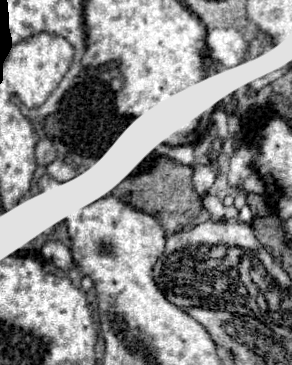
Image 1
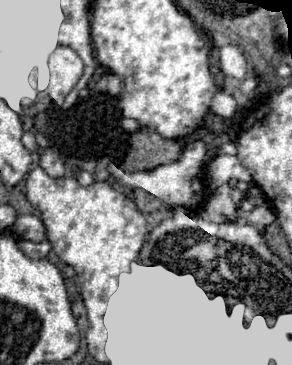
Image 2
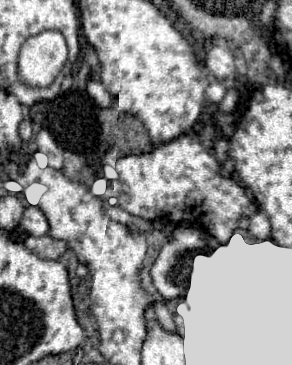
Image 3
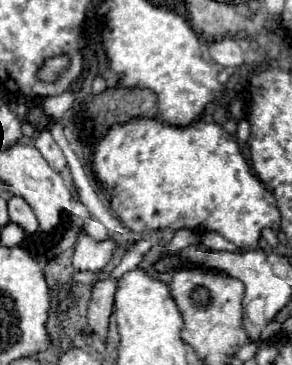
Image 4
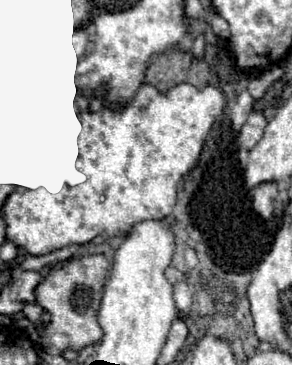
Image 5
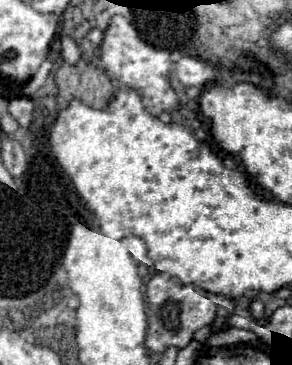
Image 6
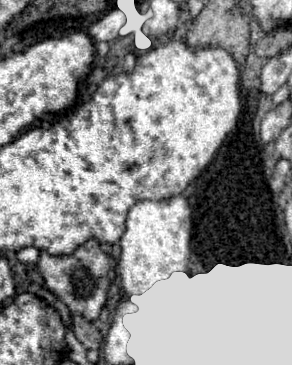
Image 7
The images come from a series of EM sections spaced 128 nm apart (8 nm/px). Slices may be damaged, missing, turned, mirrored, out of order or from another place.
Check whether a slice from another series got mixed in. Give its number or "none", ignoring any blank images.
none

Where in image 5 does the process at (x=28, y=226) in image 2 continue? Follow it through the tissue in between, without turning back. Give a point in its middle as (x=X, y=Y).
(x=264, y=197)

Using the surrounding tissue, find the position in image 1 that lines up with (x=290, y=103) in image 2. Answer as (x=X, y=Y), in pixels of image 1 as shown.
(x=287, y=102)

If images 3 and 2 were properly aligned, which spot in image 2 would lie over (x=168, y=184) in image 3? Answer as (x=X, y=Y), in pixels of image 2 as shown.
(x=181, y=183)

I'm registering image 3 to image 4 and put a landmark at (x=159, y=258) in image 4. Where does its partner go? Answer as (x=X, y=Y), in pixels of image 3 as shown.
(x=169, y=268)

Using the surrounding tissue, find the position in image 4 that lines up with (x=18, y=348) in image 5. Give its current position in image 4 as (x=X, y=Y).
(x=267, y=339)

